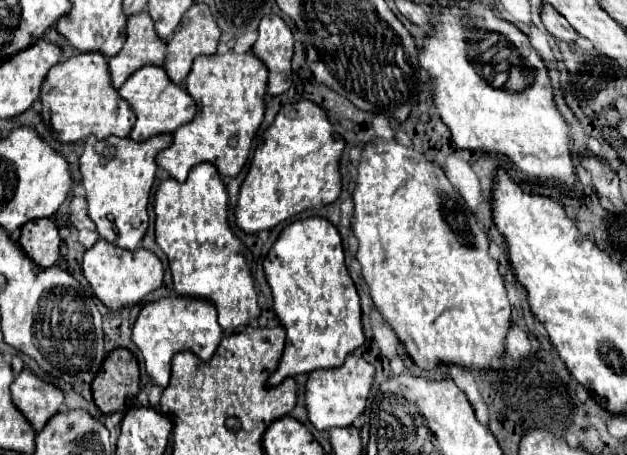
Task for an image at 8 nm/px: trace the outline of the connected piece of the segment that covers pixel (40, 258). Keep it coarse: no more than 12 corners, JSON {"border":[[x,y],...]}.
{"border":[[31,220],[19,244],[35,264],[53,266],[61,236],[55,220]]}

